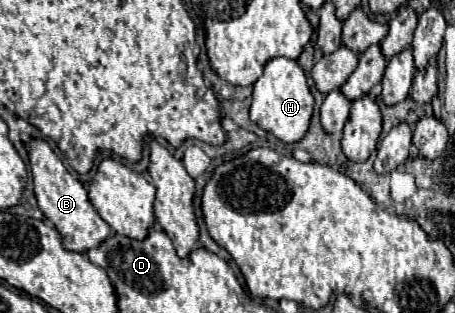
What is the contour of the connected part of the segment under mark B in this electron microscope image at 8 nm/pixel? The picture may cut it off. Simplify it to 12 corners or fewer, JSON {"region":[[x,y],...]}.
{"region":[[43,139],[27,143],[39,209],[67,251],[113,235]]}

